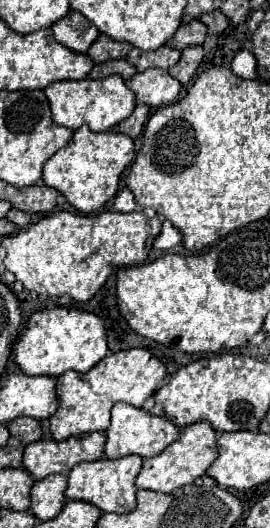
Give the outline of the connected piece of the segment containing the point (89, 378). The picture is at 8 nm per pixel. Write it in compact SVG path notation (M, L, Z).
M126 349L104 357L92 371L76 373L68 371L56 377L58 409L50 417L50 433L56 441L64 441L70 435L82 435L88 431L108 429L110 409L114 403L124 401L140 407L148 397L154 395L156 387L164 381L166 367L146 349Z

